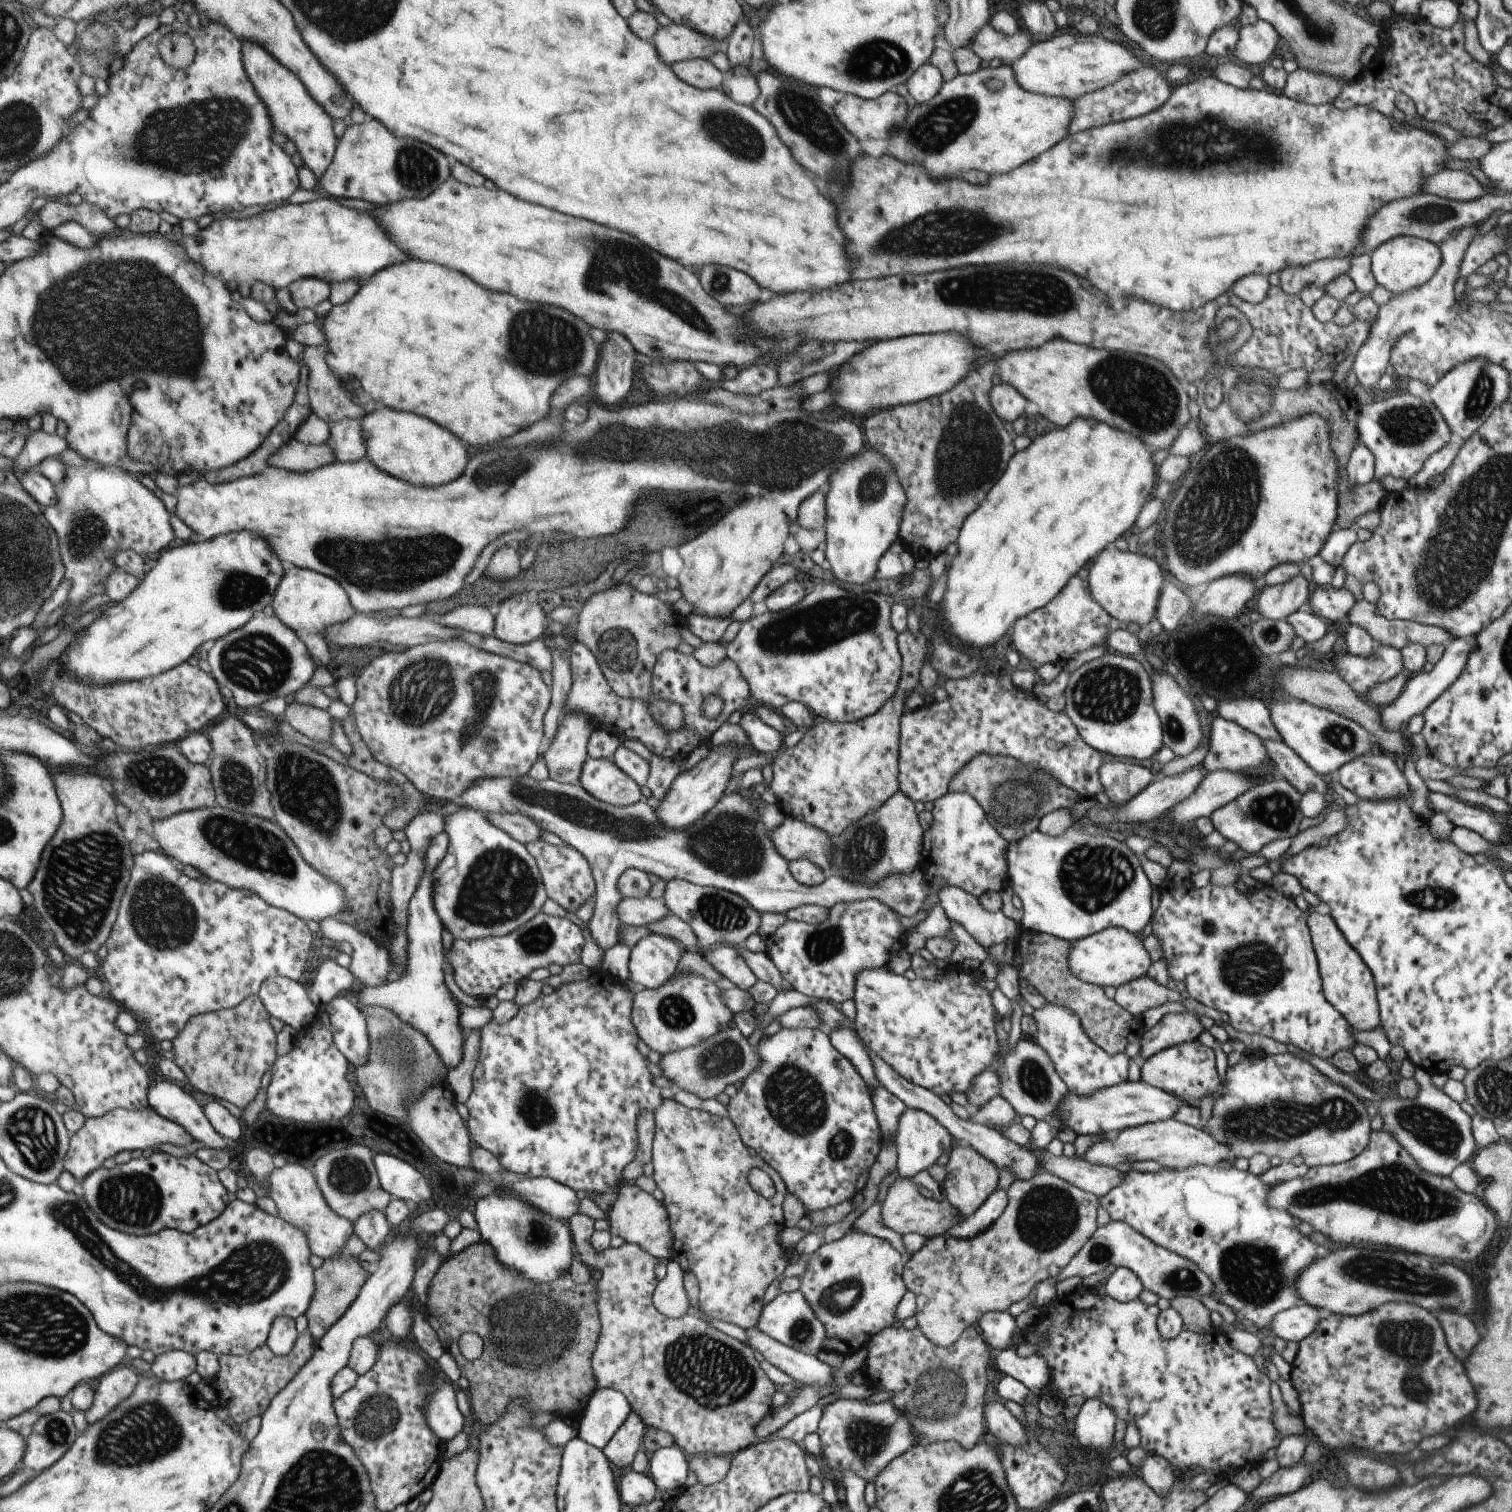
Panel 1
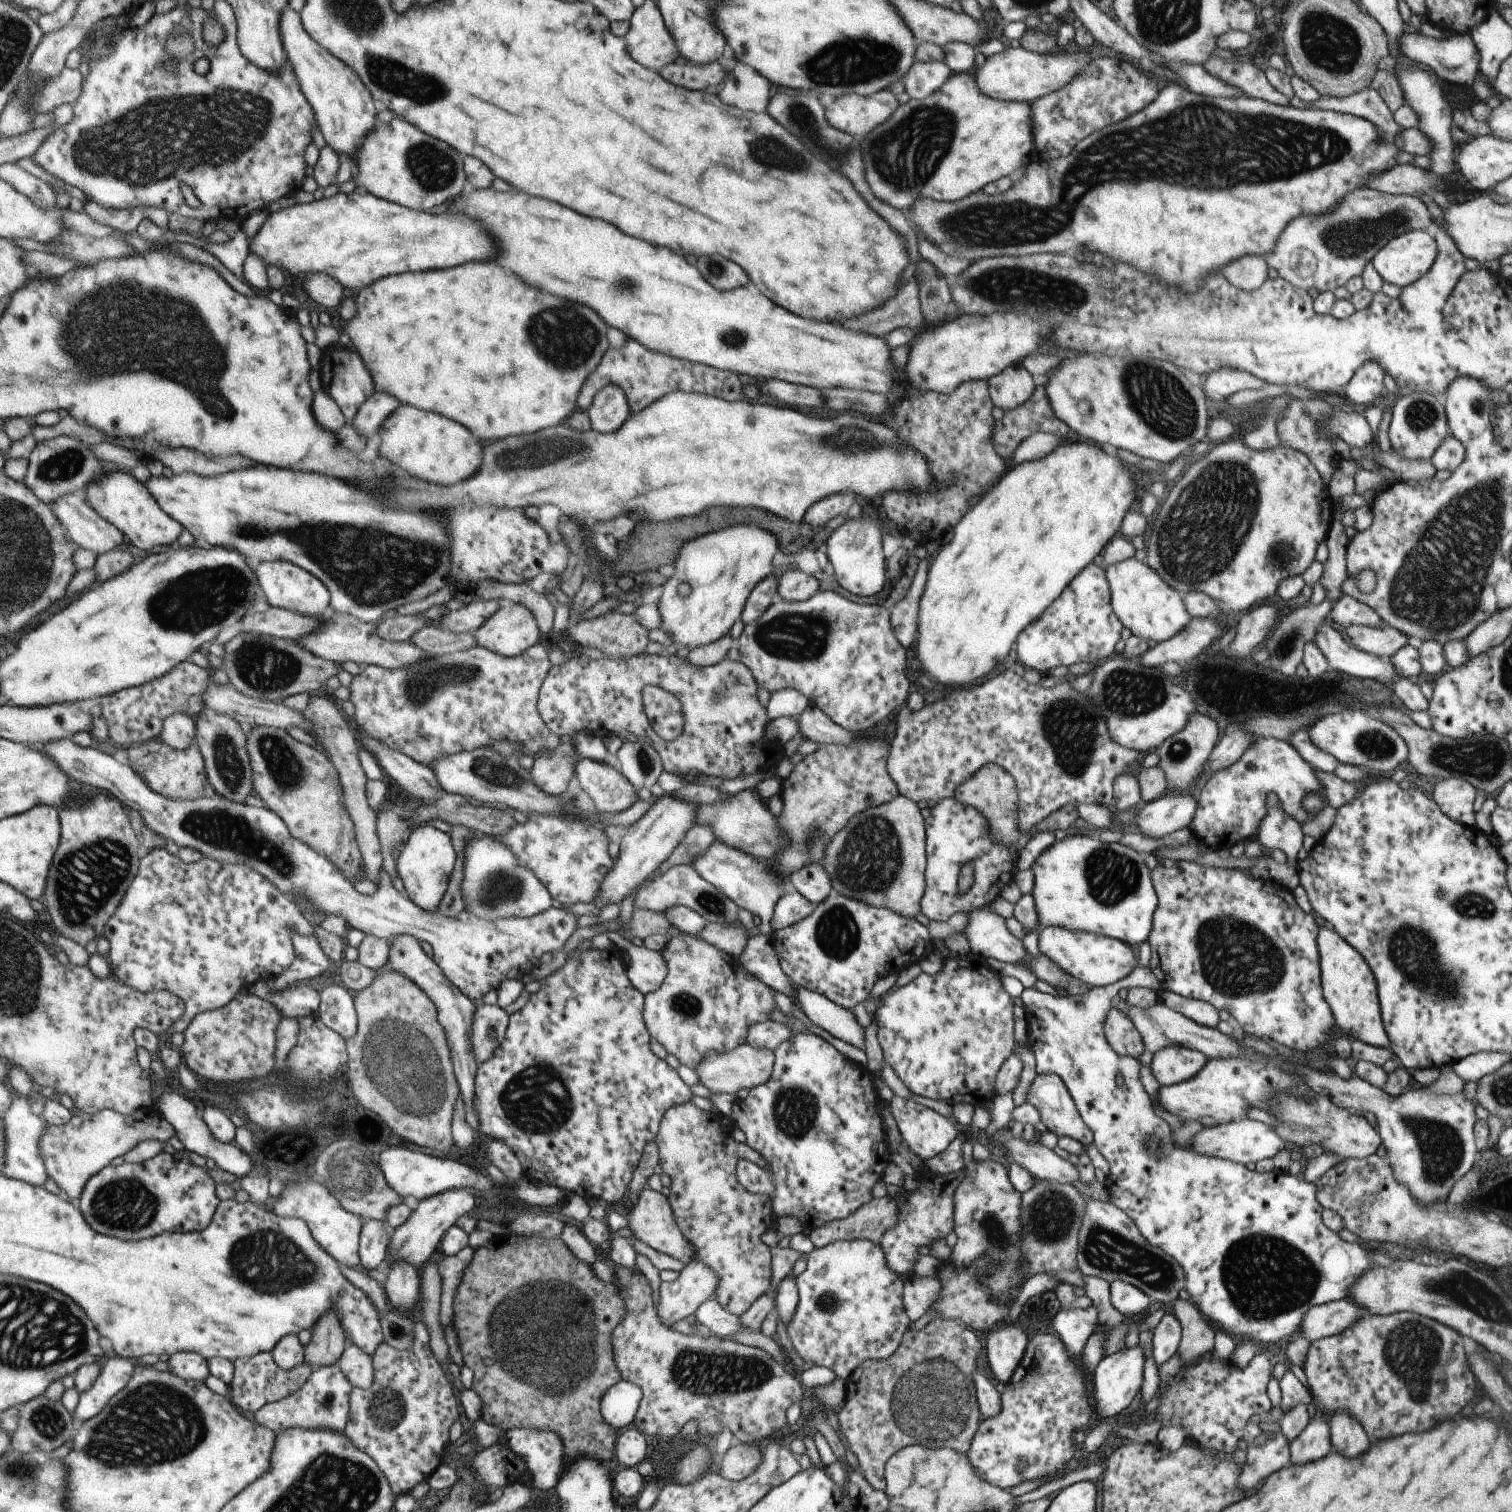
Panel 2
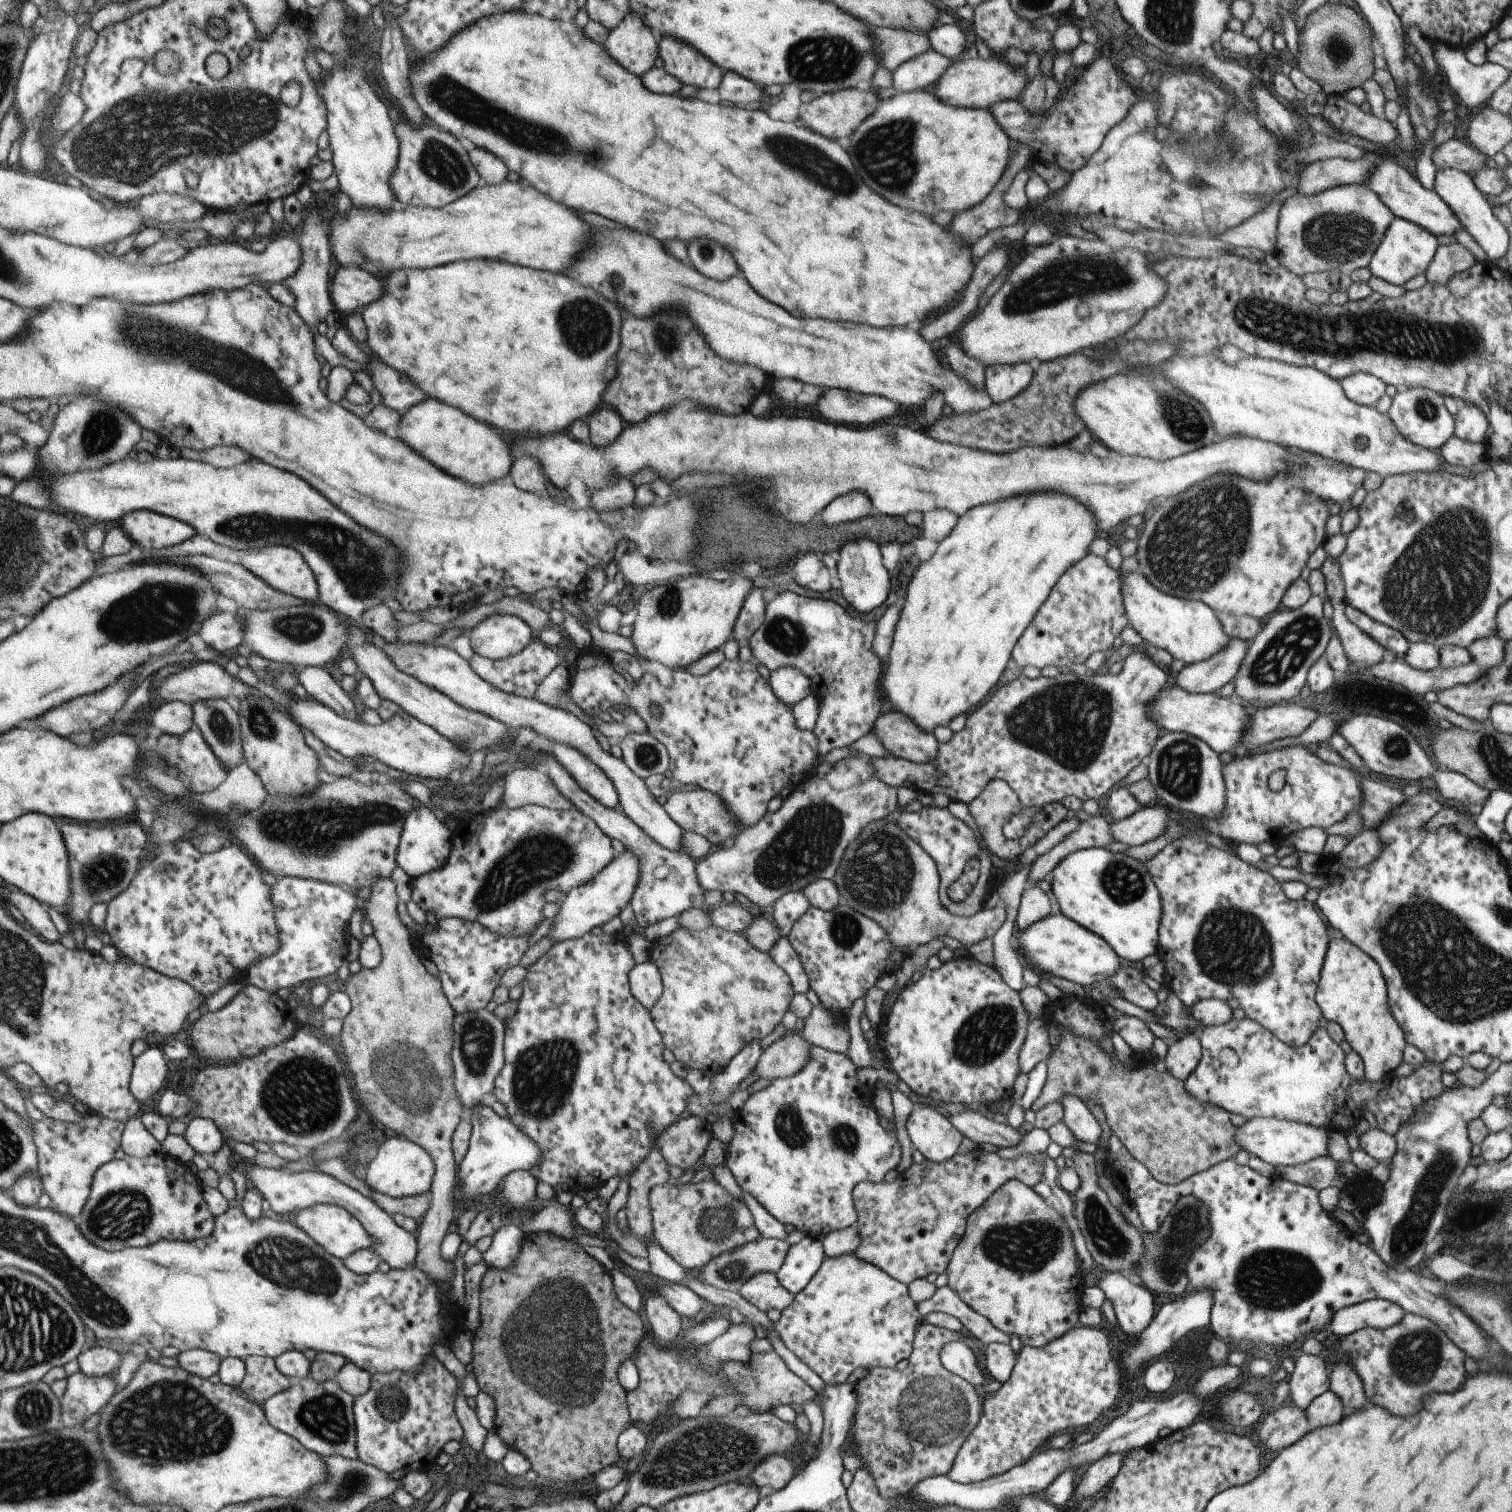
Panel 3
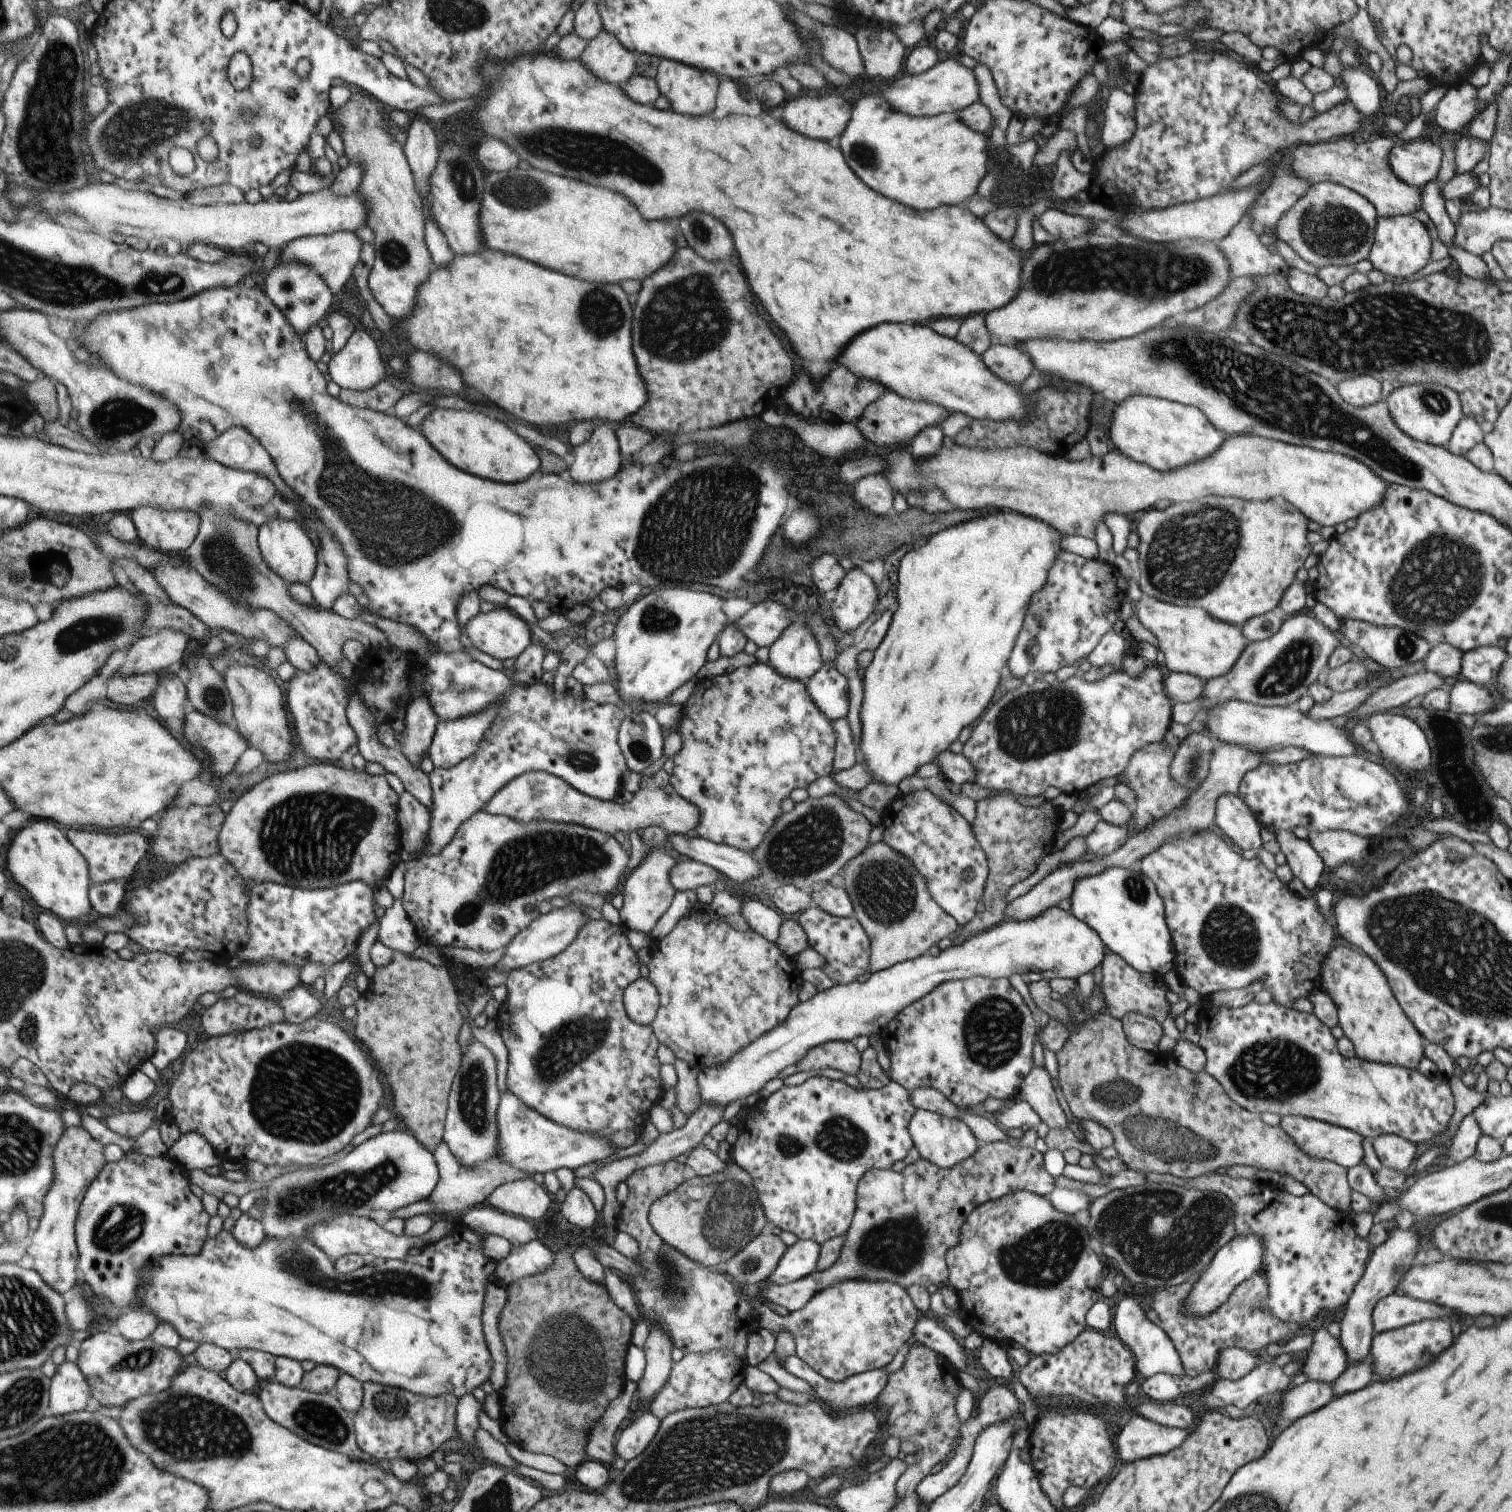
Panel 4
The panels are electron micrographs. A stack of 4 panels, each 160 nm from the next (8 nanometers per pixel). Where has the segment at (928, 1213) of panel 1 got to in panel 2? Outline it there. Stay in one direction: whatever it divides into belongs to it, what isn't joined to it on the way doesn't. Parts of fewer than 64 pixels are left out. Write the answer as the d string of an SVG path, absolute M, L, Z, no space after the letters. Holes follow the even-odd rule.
M892 1196L871 1199L859 1206L851 1216L811 1229L809 1241L814 1248L851 1240L877 1243L883 1232L891 1228L891 1224L897 1224L899 1212L895 1212L895 1206L896 1198Z

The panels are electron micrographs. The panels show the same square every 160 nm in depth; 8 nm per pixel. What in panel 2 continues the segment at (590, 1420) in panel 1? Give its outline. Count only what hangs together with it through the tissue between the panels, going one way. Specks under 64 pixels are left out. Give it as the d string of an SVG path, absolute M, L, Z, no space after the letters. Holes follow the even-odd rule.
M625 1380L615 1382L601 1396L599 1402L601 1418L607 1422L607 1426L617 1431L622 1430L624 1426L630 1426L641 1396L639 1386Z

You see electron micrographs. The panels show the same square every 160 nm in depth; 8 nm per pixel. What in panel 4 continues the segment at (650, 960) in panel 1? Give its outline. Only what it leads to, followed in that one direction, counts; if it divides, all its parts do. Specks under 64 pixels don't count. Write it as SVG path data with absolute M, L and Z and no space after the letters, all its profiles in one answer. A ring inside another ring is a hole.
M641 974L623 991L622 1001L627 1016L637 1024L651 1024L658 1007L658 992L648 977Z

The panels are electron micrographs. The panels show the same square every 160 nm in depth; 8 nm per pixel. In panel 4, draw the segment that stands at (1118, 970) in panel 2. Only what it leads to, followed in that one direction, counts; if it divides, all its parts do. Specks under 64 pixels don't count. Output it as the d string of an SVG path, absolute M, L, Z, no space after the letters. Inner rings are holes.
M1051 907L1043 912L1040 912L1037 916L1031 917L1031 919L1022 920L1022 921L1011 921L1011 920L1003 920L1001 924L995 925L993 928L987 929L983 933L979 933L977 935L973 935L971 938L964 940L960 945L949 947L945 949L943 952L933 950L927 954L923 954L919 957L914 957L911 960L906 960L889 968L886 968L882 971L875 971L869 975L869 978L864 981L853 981L849 984L844 985L833 985L829 987L827 990L824 991L817 991L816 994L807 1001L798 1002L791 1010L789 1014L785 1017L785 1020L778 1024L774 1029L763 1033L759 1038L756 1038L754 1041L751 1041L743 1050L736 1052L726 1063L722 1065L717 1065L716 1067L709 1067L701 1071L696 1076L699 1096L700 1096L700 1106L703 1103L707 1103L708 1105L714 1105L715 1103L718 1104L718 1107L725 1108L726 1104L731 1100L737 1100L740 1104L745 1102L745 1097L749 1096L749 1094L759 1090L767 1080L770 1078L775 1077L776 1073L779 1070L783 1070L785 1066L791 1066L791 1064L795 1064L805 1053L809 1052L813 1047L819 1046L821 1043L826 1043L829 1041L852 1041L857 1036L869 1036L871 1034L879 1034L883 1028L887 1026L888 1021L890 1021L896 1013L898 1013L903 1007L906 1007L908 1004L915 1002L919 997L922 997L924 994L927 994L934 986L937 984L945 982L946 980L951 979L968 979L974 976L984 976L984 977L991 977L994 979L995 977L1007 977L1010 974L1020 974L1023 978L1025 978L1027 972L1037 972L1042 979L1049 979L1049 978L1074 978L1078 979L1081 974L1087 974L1087 972L1092 972L1095 970L1097 966L1102 963L1104 956L1106 955L1107 950L1105 949L1104 944L1101 942L1099 936L1096 935L1095 931L1092 931L1091 928L1087 926L1084 922L1077 920L1075 916L1073 916L1069 911L1061 910L1058 907Z

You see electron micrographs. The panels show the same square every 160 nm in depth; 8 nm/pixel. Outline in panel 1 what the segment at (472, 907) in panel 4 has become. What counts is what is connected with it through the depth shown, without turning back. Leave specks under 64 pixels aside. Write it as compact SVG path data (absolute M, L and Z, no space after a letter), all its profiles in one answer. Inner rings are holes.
M539 838L534 842L527 842L524 848L537 866L547 898L559 904L567 912L575 912L581 904L593 898L595 882L589 864L575 848L565 842L561 845L547 844Z

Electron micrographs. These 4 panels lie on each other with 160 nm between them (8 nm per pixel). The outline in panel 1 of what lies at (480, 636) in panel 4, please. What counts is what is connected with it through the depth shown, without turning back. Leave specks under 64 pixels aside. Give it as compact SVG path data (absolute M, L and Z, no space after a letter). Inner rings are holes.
M513 594L499 606L493 618L493 637L513 646L540 639L547 631L543 626L543 614L539 605Z

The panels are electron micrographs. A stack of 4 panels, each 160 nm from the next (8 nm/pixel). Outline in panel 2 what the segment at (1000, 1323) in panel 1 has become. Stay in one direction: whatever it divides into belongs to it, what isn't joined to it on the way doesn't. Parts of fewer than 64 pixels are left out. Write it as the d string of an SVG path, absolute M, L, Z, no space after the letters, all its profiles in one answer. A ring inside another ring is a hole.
M995 1325L985 1338L985 1358L999 1383L1007 1383L1021 1361L1030 1332L1020 1326Z

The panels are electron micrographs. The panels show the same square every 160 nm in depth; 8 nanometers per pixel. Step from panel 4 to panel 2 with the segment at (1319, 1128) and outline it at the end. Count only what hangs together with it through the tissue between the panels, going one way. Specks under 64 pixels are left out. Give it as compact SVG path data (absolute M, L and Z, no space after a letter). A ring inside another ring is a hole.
M1247 1118L1230 1123L1218 1123L1213 1128L1203 1128L1203 1132L1197 1132L1195 1138L1191 1140L1191 1148L1193 1148L1193 1153L1241 1165L1272 1159L1272 1156L1283 1148L1288 1149L1289 1152L1301 1149L1296 1145L1291 1147L1290 1143L1287 1143L1282 1137L1273 1133L1265 1124L1248 1120Z

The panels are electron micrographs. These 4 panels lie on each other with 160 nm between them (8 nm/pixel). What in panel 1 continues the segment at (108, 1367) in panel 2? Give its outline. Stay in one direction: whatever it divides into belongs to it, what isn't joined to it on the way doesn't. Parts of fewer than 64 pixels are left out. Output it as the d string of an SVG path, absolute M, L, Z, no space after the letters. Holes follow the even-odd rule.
M123 1365L101 1376L95 1384L93 1404L85 1412L87 1421L90 1424L98 1424L99 1420L114 1412L123 1400L127 1400L135 1392L140 1379L133 1368Z

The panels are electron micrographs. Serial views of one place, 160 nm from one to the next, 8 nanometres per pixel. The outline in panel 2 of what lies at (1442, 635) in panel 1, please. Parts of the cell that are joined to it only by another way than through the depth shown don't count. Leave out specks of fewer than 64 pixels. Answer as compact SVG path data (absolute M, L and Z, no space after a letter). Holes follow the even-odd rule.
M1347 626L1346 635L1351 644L1365 653L1389 660L1399 648L1412 644L1413 639L1399 634L1391 626Z

